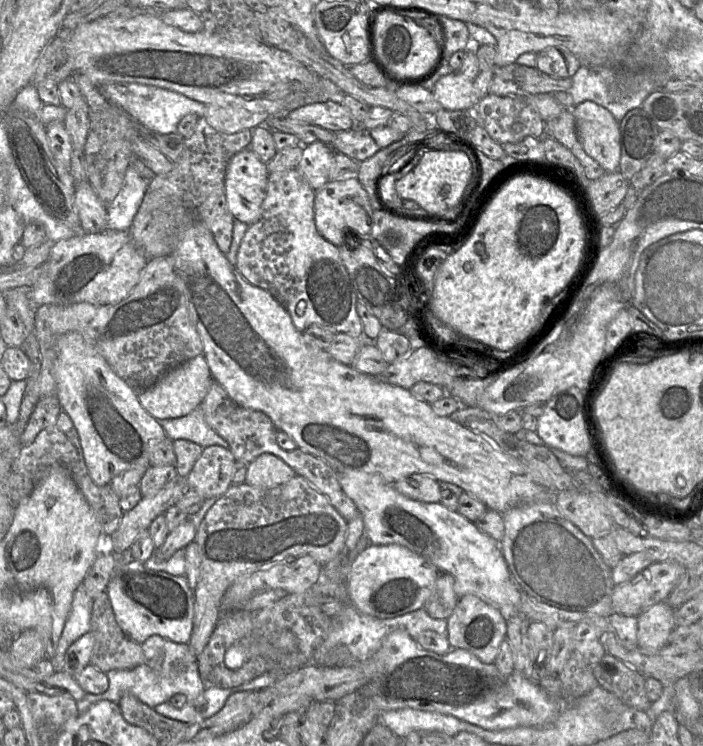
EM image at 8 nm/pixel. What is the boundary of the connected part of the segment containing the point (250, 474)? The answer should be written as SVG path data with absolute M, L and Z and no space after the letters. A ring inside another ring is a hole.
M264 453L247 465L245 483L258 488L274 488L297 474L280 458Z

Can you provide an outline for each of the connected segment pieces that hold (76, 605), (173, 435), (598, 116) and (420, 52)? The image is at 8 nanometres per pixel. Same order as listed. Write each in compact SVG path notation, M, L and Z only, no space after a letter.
M82 585L74 592L70 614L66 620L63 632L59 639L58 647L53 658L49 659L56 671L64 671L65 654L68 647L77 641L81 636L91 631L91 611L93 606L92 597L88 596Z
M201 405L185 416L158 421L172 441L189 440L203 448L214 445L229 447L227 441L208 425Z
M592 101L574 105L572 112L585 152L606 172L617 172L621 153L619 122L610 111Z
M385 11L378 15L375 25L376 52L383 67L394 78L410 82L419 81L429 76L438 64L439 49L425 27L419 26L408 16Z

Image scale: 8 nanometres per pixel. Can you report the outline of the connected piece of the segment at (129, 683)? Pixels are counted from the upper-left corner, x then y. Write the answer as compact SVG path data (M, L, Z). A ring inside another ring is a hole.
M153 635L141 643L141 647L145 656L144 664L131 670L111 670L105 672L109 679L108 690L101 694L86 693L82 700L77 701L79 713L86 712L92 704L101 700L108 700L118 704L125 692L133 694L138 700L153 709L161 703L169 702L173 695L183 689L183 686L186 684L185 679L177 678L177 681L175 681L172 676L180 675L180 670L183 668L178 668L177 664L183 662L183 658L187 665L196 661L196 656L188 643L176 643L162 636Z

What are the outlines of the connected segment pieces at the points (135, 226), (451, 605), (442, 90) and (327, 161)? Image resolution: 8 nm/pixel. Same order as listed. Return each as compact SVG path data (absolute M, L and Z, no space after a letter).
M205 116L198 118L194 132L184 139L182 153L173 163L171 171L149 180L143 201L134 217L130 235L135 247L146 259L170 255L179 232L193 222L202 223L212 233L223 253L229 251L234 217L226 202L226 169L233 155L249 148L251 139L252 129L225 134L215 130Z
M439 574L425 610L434 619L447 620L453 613L458 599L454 591L453 577L449 574Z
M457 72L441 76L431 92L434 98L447 110L474 108L478 102L472 82Z
M314 142L303 146L297 170L313 190L329 181L329 170L335 151L330 145Z

